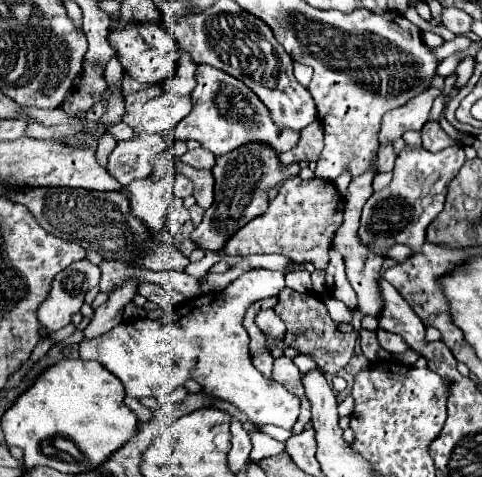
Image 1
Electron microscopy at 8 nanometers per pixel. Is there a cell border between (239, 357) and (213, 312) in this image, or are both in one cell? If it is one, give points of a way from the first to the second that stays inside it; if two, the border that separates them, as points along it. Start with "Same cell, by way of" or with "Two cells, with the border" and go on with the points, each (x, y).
Same cell, by way of (231, 353)

